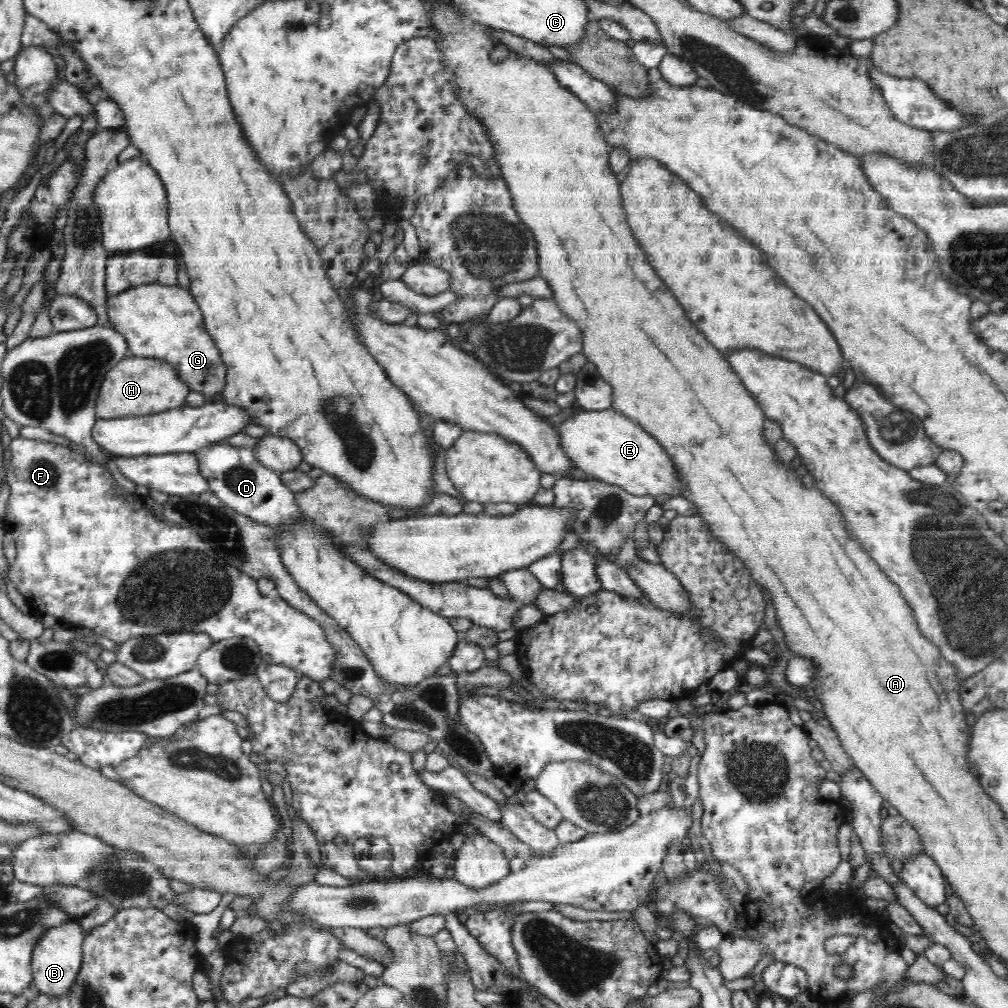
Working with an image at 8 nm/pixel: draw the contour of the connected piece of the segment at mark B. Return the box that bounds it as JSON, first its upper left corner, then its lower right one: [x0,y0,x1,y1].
[32,919,84,996]

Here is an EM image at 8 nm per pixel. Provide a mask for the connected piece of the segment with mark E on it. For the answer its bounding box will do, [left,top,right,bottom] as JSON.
[558,408,683,498]

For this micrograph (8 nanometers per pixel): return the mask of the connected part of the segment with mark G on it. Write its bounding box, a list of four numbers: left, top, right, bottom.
[105,284,227,397]

